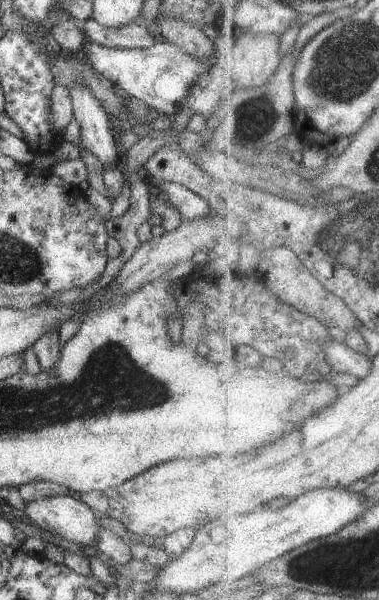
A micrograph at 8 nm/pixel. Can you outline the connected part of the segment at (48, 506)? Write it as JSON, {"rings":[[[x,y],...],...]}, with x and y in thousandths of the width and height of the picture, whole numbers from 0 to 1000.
{"rings":[[[148,825],[140,828],[106,828],[69,837],[66,858],[82,865],[84,873],[132,887],[135,890],[169,895],[174,900],[198,903],[208,912],[248,910],[259,897],[259,865],[232,842],[211,835],[198,825]]]}

